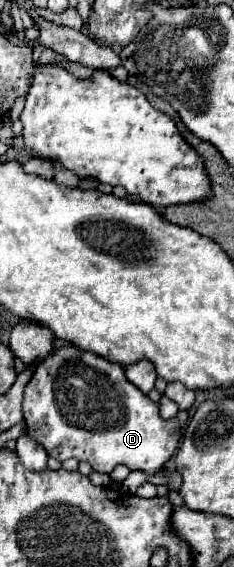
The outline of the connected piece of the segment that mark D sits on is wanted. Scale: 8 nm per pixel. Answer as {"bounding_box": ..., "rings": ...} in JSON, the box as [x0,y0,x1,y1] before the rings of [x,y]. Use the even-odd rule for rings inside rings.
{"bounding_box":[23,345,181,475],"rings":[[[73,345],[59,347],[51,351],[43,361],[39,361],[33,379],[25,387],[23,417],[27,435],[41,443],[53,459],[67,461],[75,457],[77,461],[87,461],[93,471],[103,473],[111,473],[115,465],[123,463],[129,469],[141,469],[147,475],[153,475],[175,453],[181,439],[177,419],[163,421],[159,417],[159,405],[137,391],[137,387],[133,387],[133,383],[125,379],[125,371],[121,365],[101,359],[99,355],[83,353]]]}

